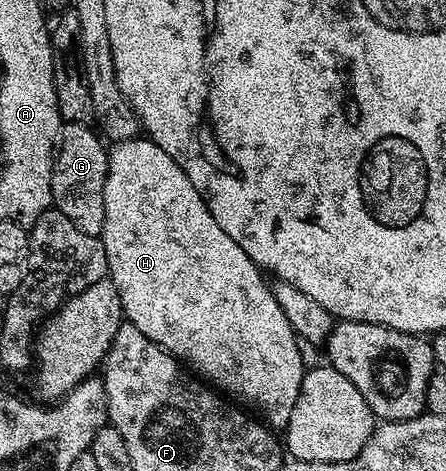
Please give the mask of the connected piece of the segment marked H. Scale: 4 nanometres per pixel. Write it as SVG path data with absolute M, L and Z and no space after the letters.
M137 135L131 137L129 141L118 141L108 149L102 240L108 264L106 277L107 280L114 283L114 287L118 287L118 295L122 299L127 324L138 327L138 331L142 331L142 335L146 335L146 339L160 345L177 361L187 366L193 374L199 375L205 382L215 386L217 390L223 391L225 394L233 393L234 396L256 405L257 411L255 410L255 412L273 430L287 430L290 423L290 411L294 411L294 403L298 403L298 391L302 387L302 379L306 372L304 357L300 354L301 342L290 327L290 319L286 319L286 315L282 315L282 307L278 307L278 299L272 294L269 282L264 282L266 277L260 266L248 258L246 251L242 251L242 247L238 247L238 243L234 243L234 239L230 239L230 235L226 235L226 231L222 231L222 227L218 227L218 219L214 219L214 215L210 215L202 195L198 195L198 191L194 187L194 183L190 183L186 171L182 171L182 167L178 167L178 163L174 163L174 159L170 159L170 155L166 155L166 151L162 151L162 147L158 147L153 141L148 140L147 136Z

